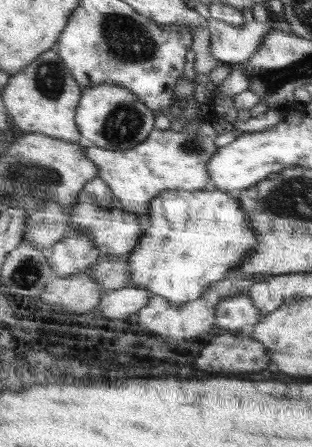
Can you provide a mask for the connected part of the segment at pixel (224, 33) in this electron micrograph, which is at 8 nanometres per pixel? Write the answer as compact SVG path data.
M208 18L210 33L210 53L213 59L221 63L236 64L245 63L260 48L263 38L273 29L277 29L276 19L267 23L257 22L257 20L244 22L243 25L231 25L223 21Z

